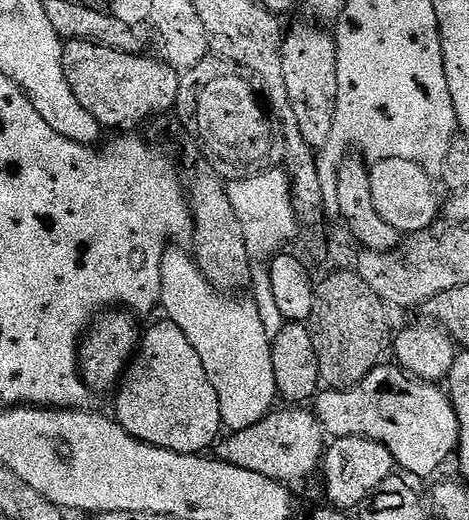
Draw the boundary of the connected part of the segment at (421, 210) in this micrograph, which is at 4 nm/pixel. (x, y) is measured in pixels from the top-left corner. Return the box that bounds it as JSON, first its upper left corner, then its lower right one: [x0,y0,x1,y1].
[370,158,440,235]

